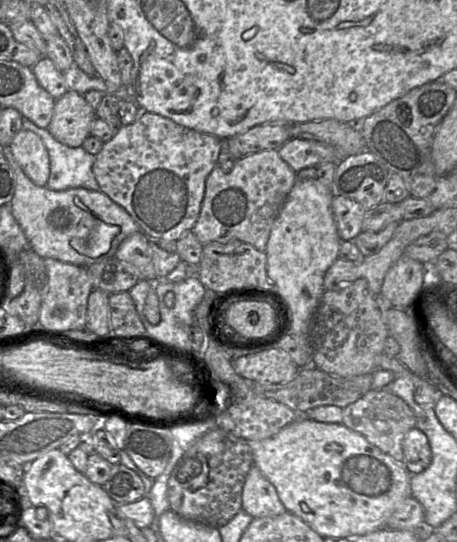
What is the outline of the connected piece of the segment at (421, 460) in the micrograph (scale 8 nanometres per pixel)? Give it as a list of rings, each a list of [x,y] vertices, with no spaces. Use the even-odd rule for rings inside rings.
[[[412,428],[406,434],[402,450],[404,467],[410,475],[423,472],[431,463],[432,453],[426,435],[418,428]]]

